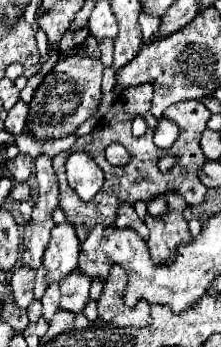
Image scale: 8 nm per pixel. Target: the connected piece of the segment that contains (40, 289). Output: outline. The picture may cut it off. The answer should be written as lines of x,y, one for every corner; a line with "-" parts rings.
41,265
39,269
37,269
37,279
35,279
35,287
34,287
34,298
41,299
44,295
45,290
47,289
47,271
45,271
45,265

